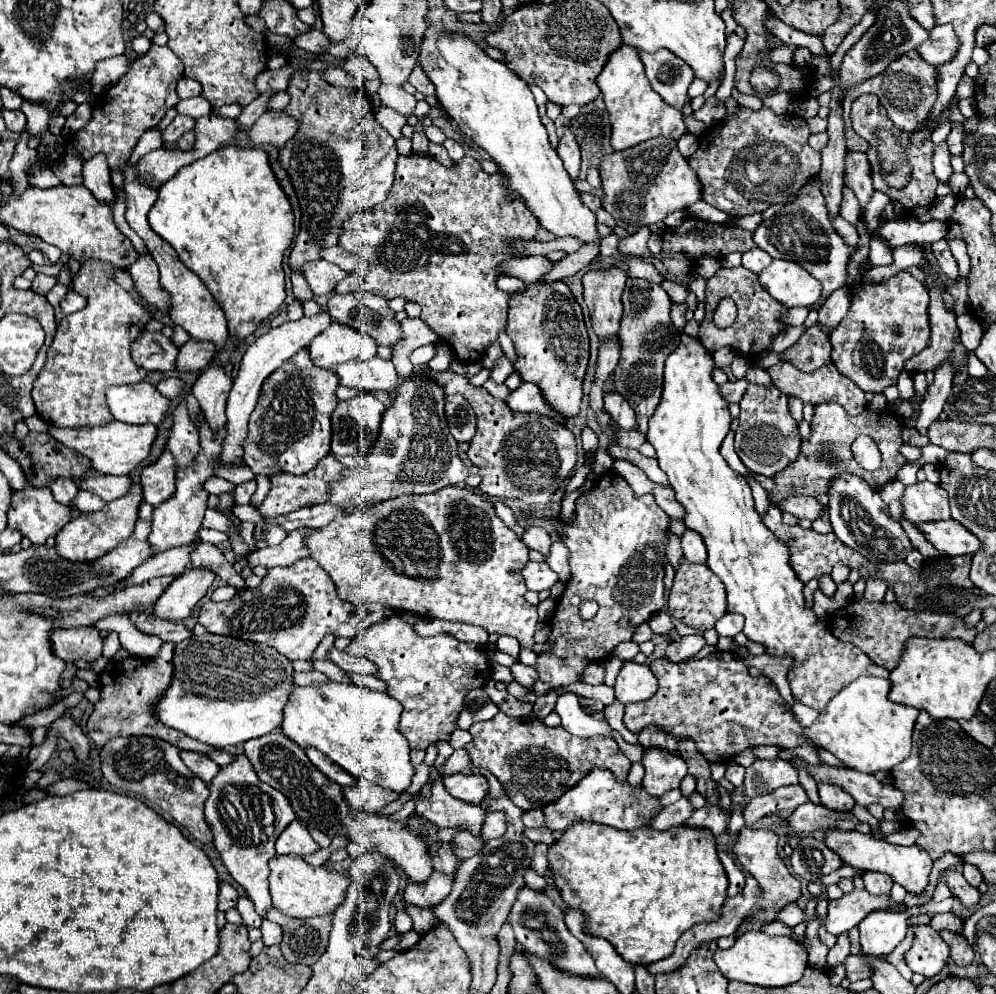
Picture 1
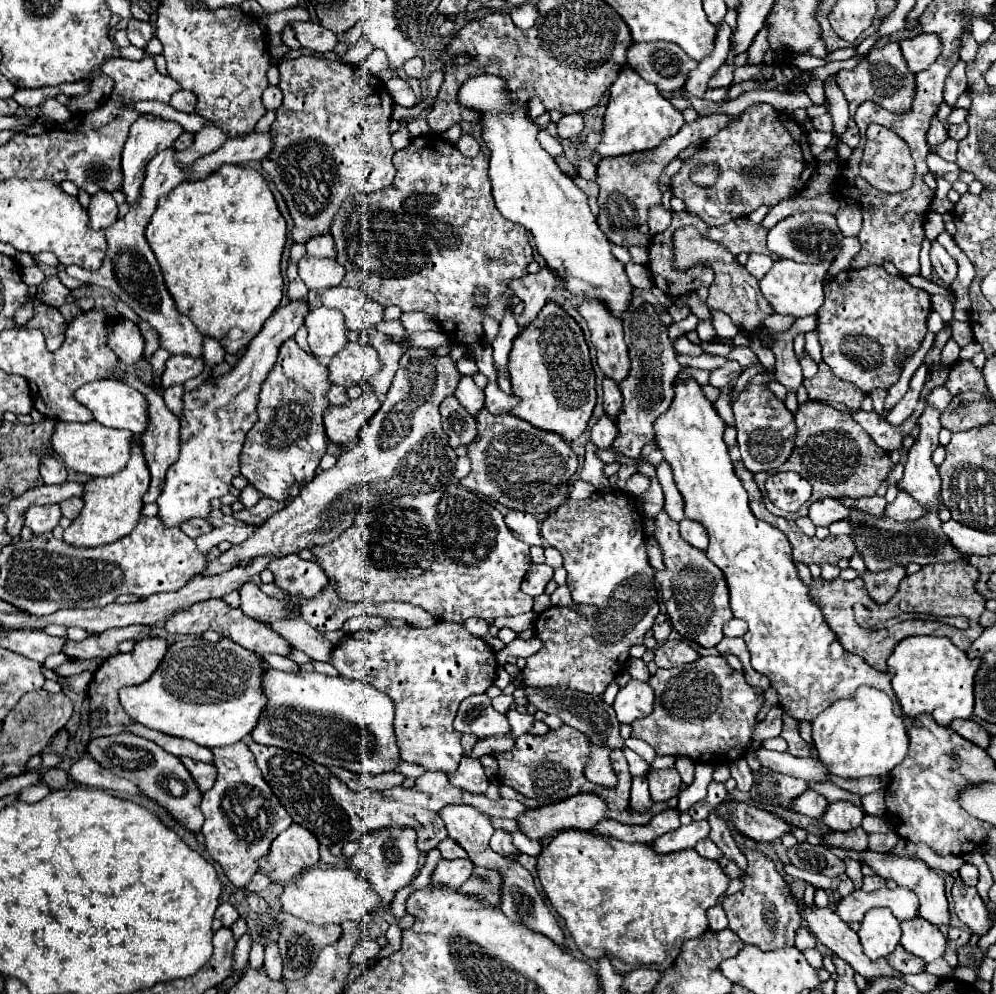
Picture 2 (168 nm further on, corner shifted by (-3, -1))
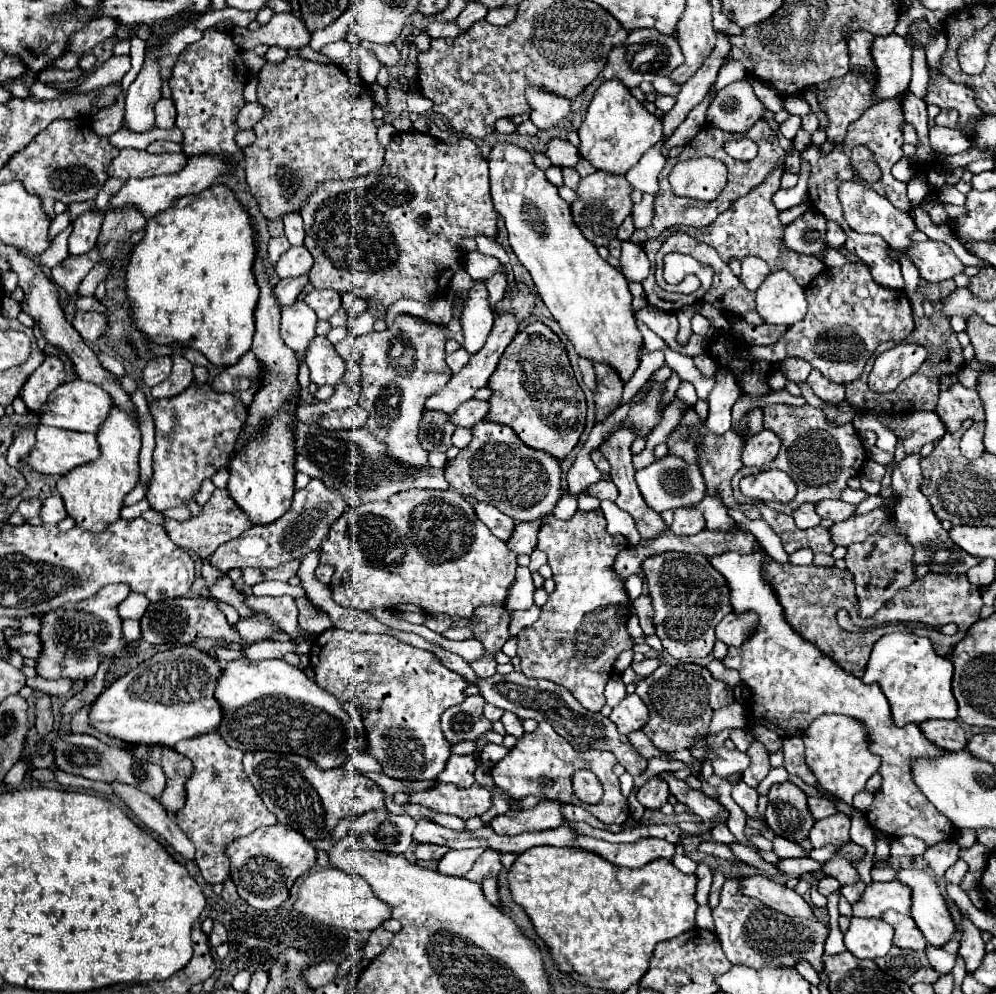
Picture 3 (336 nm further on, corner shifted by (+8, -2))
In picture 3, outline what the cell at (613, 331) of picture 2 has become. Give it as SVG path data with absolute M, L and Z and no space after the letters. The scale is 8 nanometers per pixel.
M593 362L593 368L597 372L597 382L599 382L595 392L595 412L597 412L597 422L601 422L619 404L623 392L623 380L617 374L617 370L609 368L609 364L605 362Z

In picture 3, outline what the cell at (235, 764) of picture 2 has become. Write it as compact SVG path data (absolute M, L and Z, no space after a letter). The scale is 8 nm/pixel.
M205 734L205 738L179 742L175 750L187 756L195 766L195 774L185 784L187 802L185 808L177 812L177 824L195 844L195 862L205 882L221 884L231 876L231 864L225 852L227 846L257 828L277 824L277 818L265 808L259 792L249 782L241 762L243 752L231 748L219 734Z

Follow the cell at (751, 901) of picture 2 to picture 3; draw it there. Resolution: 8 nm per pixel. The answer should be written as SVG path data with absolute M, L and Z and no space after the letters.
M729 878L721 890L721 902L713 910L715 934L721 940L725 956L731 964L747 964L753 968L785 964L795 966L795 960L809 960L819 972L823 966L823 944L827 940L827 928L821 922L821 930L805 930L805 922L799 918L789 918L769 910L763 902L747 898L741 894L741 878Z

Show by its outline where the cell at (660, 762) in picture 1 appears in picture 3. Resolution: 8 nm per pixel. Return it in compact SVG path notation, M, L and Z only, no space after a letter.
M657 776L649 778L637 792L637 800L651 810L661 808L667 802L667 796L669 796L669 786L663 778L657 778Z

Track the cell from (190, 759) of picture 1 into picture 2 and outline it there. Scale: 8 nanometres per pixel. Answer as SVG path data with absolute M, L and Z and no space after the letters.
M180 757L180 761L184 763L184 767L188 769L188 773L196 781L200 793L206 793L214 785L214 781L216 781L216 767L214 765L202 763L202 761L192 761L188 757Z

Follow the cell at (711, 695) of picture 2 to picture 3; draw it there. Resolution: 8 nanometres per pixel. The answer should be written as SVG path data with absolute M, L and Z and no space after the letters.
M683 662L675 666L661 664L651 676L637 682L635 692L649 708L649 722L641 728L641 732L661 752L687 750L699 738L707 738L713 714L723 706L735 702L733 690L725 682L715 680L705 666L693 662Z

